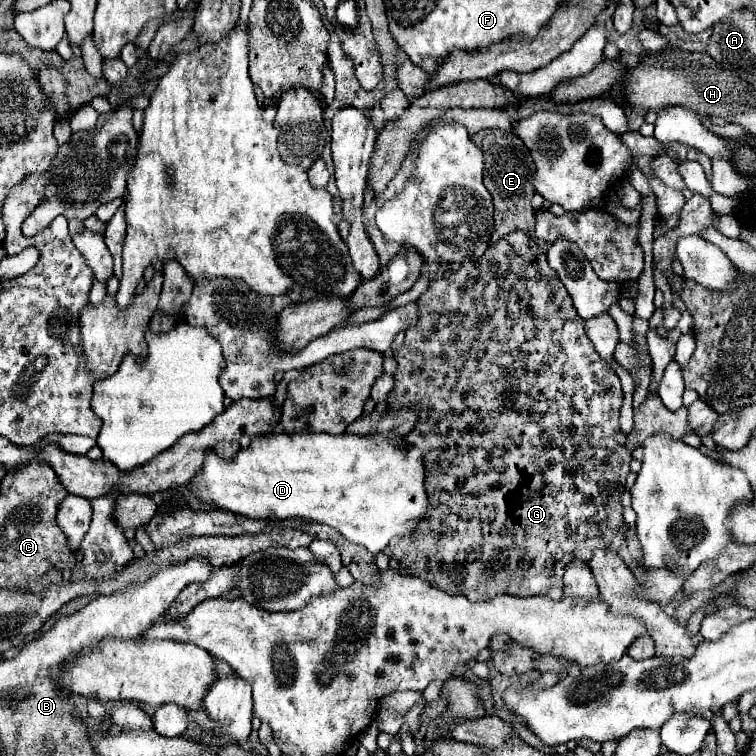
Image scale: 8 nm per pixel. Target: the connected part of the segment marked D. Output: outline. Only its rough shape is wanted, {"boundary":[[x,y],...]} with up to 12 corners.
{"boundary":[[384,435],[252,439],[190,487],[380,553],[428,509],[424,461]]}

